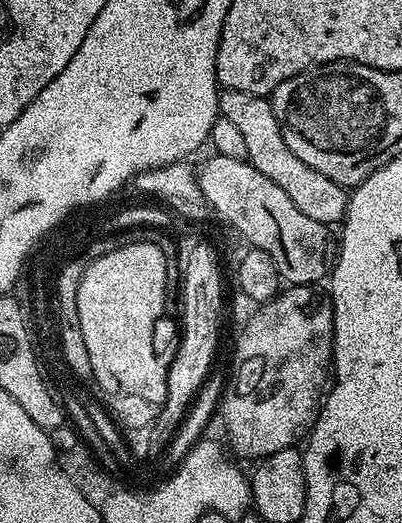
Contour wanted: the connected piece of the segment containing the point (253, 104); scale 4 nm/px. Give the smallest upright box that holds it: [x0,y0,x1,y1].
[220,89,350,227]

